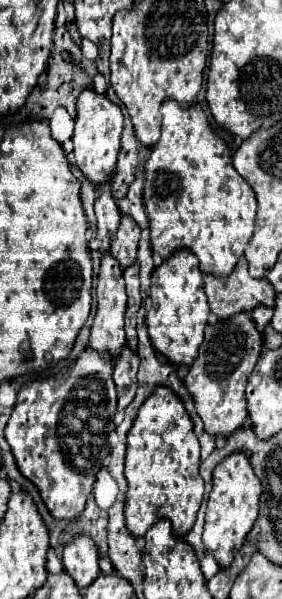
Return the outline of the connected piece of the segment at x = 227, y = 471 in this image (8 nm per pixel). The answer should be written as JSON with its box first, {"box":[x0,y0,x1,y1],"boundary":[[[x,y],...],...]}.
{"box":[204,453,260,567],"boundary":[[[232,453],[224,461],[220,461],[212,473],[212,493],[208,499],[206,523],[204,523],[204,547],[210,551],[220,567],[230,565],[236,551],[242,547],[244,537],[252,529],[258,517],[258,501],[260,501],[260,481],[252,471],[252,465],[246,453]]]}

